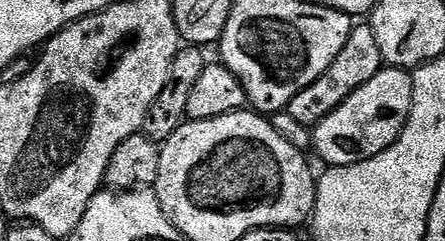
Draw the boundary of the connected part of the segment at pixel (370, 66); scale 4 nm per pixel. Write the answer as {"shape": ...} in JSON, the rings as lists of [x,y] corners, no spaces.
{"shape":[[[369,25],[355,26],[336,61],[332,61],[332,65],[328,65],[328,69],[324,69],[324,73],[320,73],[320,77],[308,85],[308,89],[292,97],[288,112],[300,125],[313,128],[314,124],[328,117],[328,113],[336,110],[352,93],[356,93],[364,81],[372,81],[372,77],[376,77],[376,73],[383,70],[383,67],[380,45],[376,45],[376,33],[372,33]]]}

